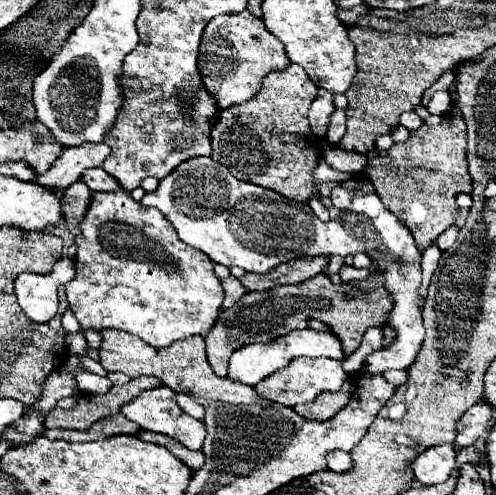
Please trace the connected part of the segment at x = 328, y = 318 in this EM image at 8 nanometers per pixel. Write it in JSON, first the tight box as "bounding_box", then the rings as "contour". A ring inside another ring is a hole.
{"bounding_box":[206,271,394,377],"contour":[[[374,271],[368,279],[334,285],[328,275],[320,273],[298,285],[280,285],[262,293],[246,293],[232,309],[220,311],[216,325],[206,339],[208,363],[214,373],[226,377],[230,355],[246,343],[266,343],[280,335],[288,335],[296,329],[308,329],[308,319],[318,319],[342,341],[344,355],[352,355],[370,327],[384,327],[388,313],[394,307],[394,299],[384,287],[384,277]]]}

